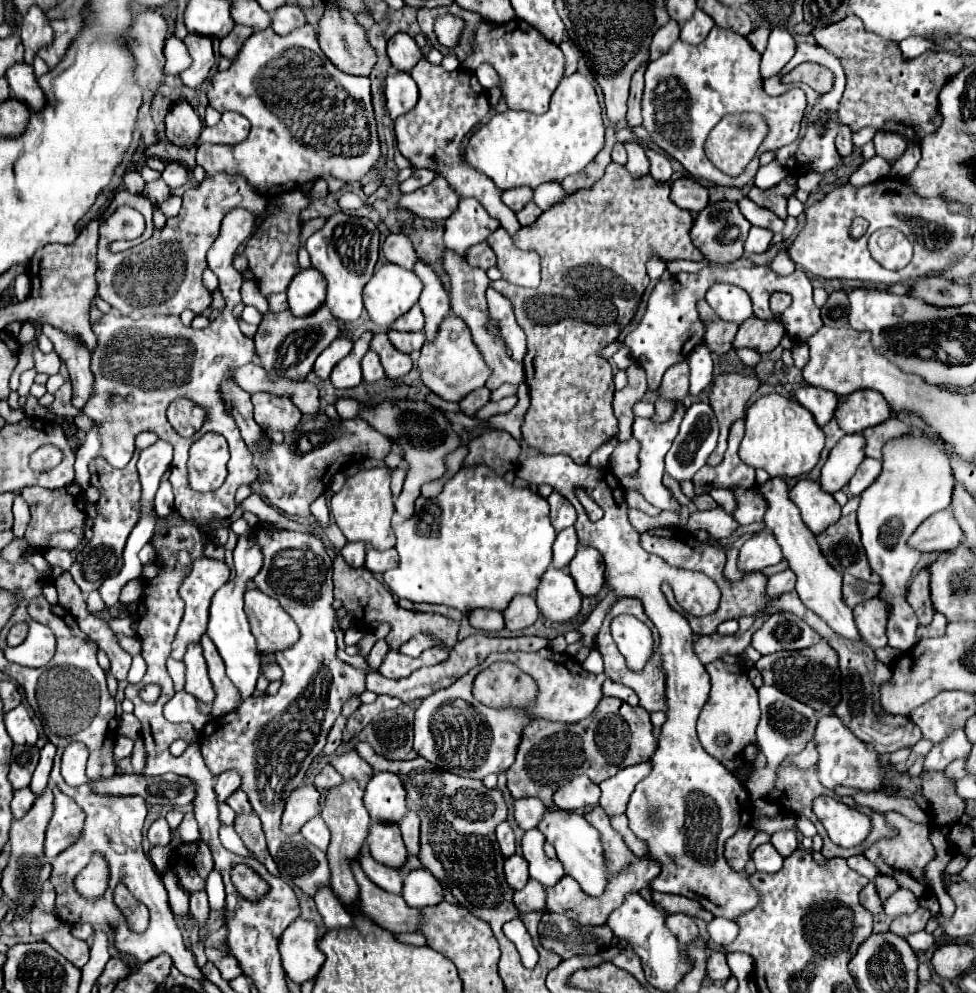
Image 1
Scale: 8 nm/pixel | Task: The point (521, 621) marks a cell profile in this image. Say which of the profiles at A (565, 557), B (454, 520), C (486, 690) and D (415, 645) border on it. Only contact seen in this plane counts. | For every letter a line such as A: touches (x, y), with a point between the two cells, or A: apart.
A: apart
B: touches (515, 596)
C: apart
D: apart

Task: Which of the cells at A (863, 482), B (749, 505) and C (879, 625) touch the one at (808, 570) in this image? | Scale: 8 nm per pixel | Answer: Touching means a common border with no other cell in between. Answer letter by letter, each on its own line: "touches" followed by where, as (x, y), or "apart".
A: apart
B: touches (764, 500)
C: touches (855, 624)

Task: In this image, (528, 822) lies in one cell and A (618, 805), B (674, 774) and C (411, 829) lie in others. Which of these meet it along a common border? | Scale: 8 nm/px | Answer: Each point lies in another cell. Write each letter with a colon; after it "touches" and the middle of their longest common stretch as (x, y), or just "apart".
A: apart
B: apart
C: apart

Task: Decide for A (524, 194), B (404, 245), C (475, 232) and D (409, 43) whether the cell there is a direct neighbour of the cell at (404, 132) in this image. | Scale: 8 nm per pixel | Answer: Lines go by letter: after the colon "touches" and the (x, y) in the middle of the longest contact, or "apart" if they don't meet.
A: touches (507, 204)
B: apart
C: touches (484, 208)
D: touches (416, 64)

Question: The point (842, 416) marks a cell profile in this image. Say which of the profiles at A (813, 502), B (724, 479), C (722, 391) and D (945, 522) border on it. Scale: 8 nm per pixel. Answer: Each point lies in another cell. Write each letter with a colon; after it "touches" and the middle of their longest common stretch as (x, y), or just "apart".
A: apart
B: apart
C: apart
D: apart

